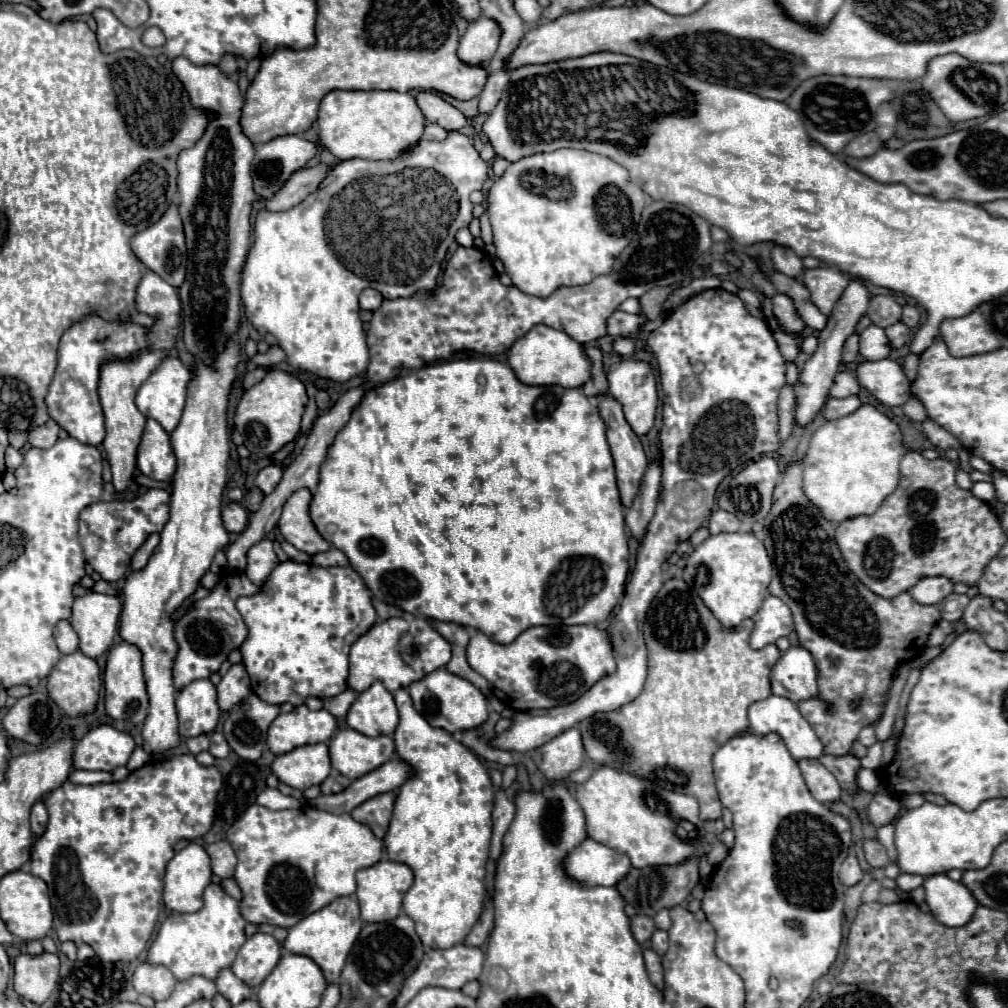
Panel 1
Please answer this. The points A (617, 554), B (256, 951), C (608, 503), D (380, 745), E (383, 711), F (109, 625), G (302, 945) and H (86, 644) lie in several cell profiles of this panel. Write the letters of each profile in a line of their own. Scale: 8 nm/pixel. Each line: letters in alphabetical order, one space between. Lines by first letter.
A C
B
D
E
F H
G

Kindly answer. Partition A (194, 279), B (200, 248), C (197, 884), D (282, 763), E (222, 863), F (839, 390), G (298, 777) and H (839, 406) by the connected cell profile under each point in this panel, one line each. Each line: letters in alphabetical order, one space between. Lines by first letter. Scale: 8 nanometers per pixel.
A B
C
D G
E
F
H

